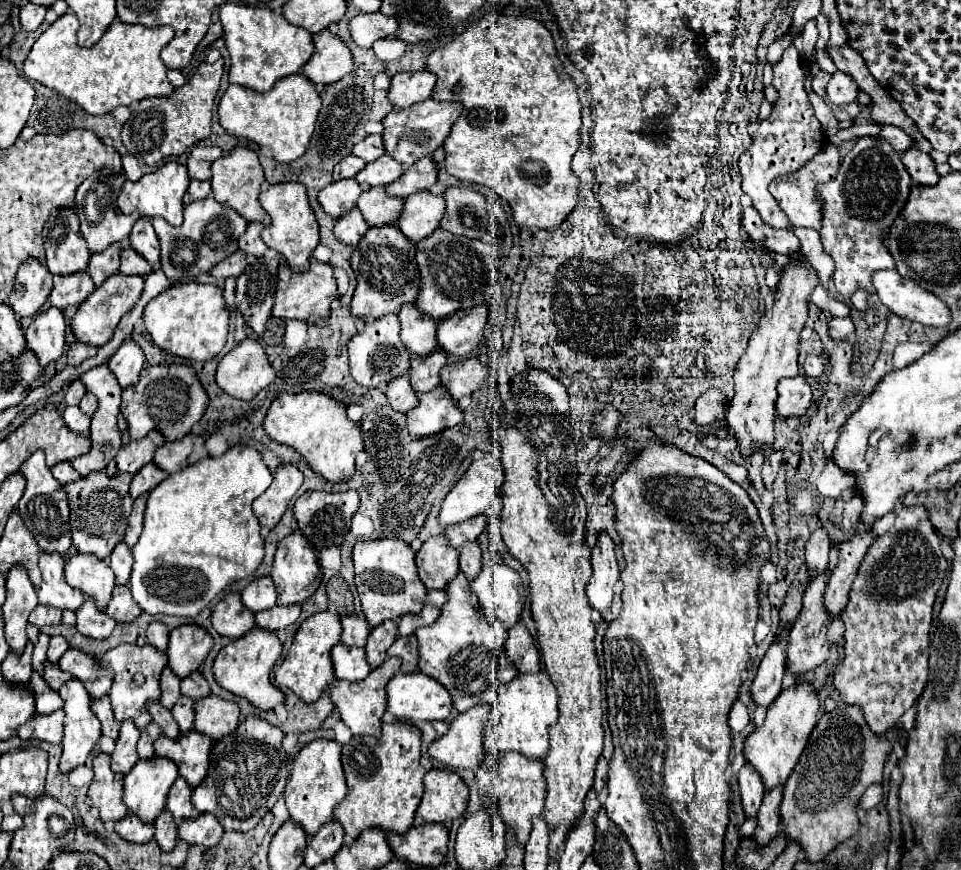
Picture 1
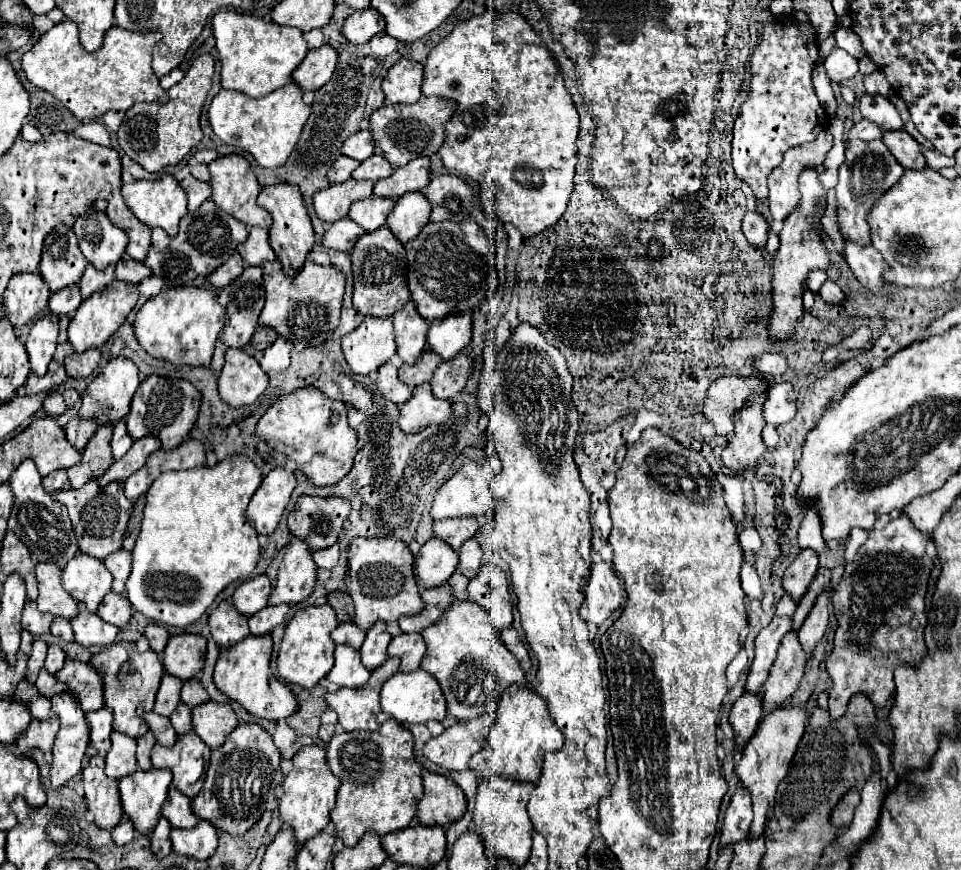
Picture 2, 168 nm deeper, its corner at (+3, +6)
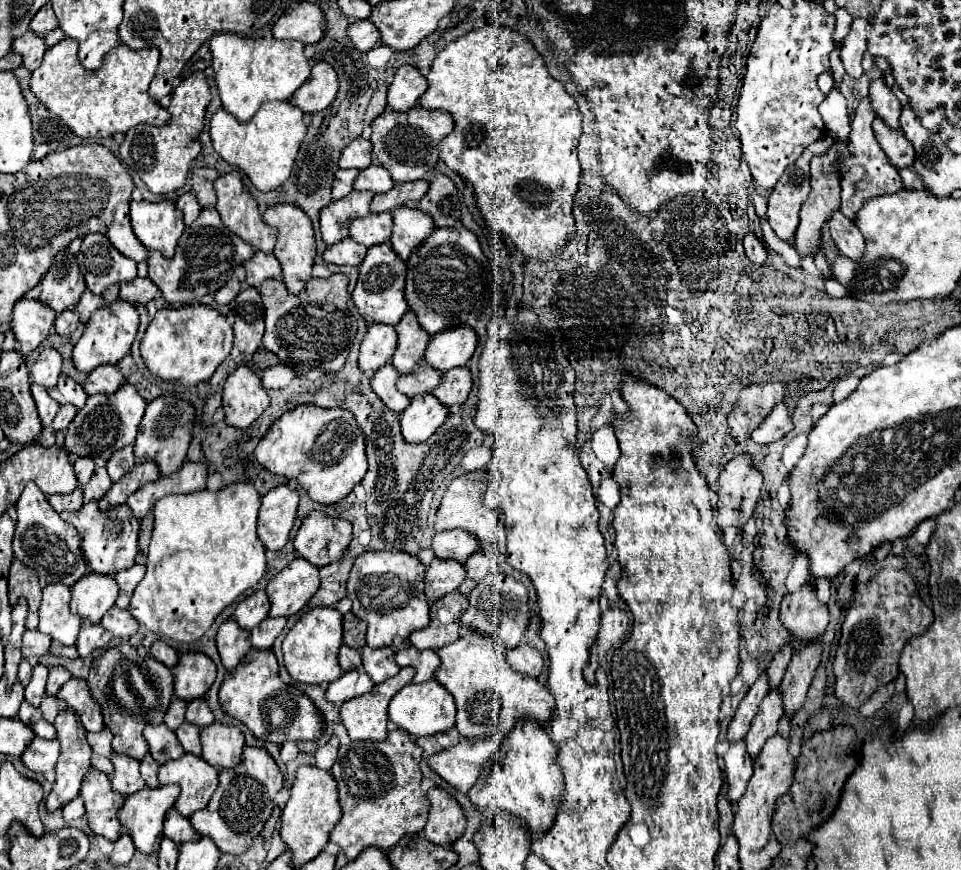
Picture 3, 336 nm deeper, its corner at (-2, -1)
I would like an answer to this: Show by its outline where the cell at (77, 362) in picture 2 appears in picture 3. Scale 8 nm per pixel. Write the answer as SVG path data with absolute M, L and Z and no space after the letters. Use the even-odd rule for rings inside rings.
M107 364L107 366L97 368L95 372L91 372L91 376L87 376L85 390L89 394L107 394L107 396L111 396L125 382L127 382L127 378L123 376L123 372L117 366Z

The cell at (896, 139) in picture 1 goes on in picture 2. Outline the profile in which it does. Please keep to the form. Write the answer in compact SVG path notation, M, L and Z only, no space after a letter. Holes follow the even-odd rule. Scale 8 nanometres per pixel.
M862 95L860 97L860 113L864 119L874 121L884 133L902 129L904 123L896 111L896 107L888 101L888 97L870 97Z

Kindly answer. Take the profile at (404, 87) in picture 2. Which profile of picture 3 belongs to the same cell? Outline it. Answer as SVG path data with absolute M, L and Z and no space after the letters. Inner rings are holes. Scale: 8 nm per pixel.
M401 66L395 72L395 78L389 86L387 102L391 110L407 112L411 106L417 104L419 96L427 90L427 80L415 66Z

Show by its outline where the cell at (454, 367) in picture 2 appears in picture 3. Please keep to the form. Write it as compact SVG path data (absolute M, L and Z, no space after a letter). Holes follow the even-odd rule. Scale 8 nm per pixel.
M451 368L443 374L443 380L435 392L431 392L443 406L463 404L471 390L471 372L469 368Z

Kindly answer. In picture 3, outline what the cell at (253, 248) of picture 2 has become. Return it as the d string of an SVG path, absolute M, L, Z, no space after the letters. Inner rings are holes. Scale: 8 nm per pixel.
M255 252L255 256L251 260L247 260L243 266L247 270L245 282L251 288L259 288L263 284L263 280L267 280L267 278L281 278L281 266L273 254Z

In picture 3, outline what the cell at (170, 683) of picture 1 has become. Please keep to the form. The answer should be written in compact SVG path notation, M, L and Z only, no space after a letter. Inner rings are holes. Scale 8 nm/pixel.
M173 698L171 708L167 710L167 716L165 716L165 724L169 730L177 730L185 722L185 706L187 704L183 704L183 700Z

